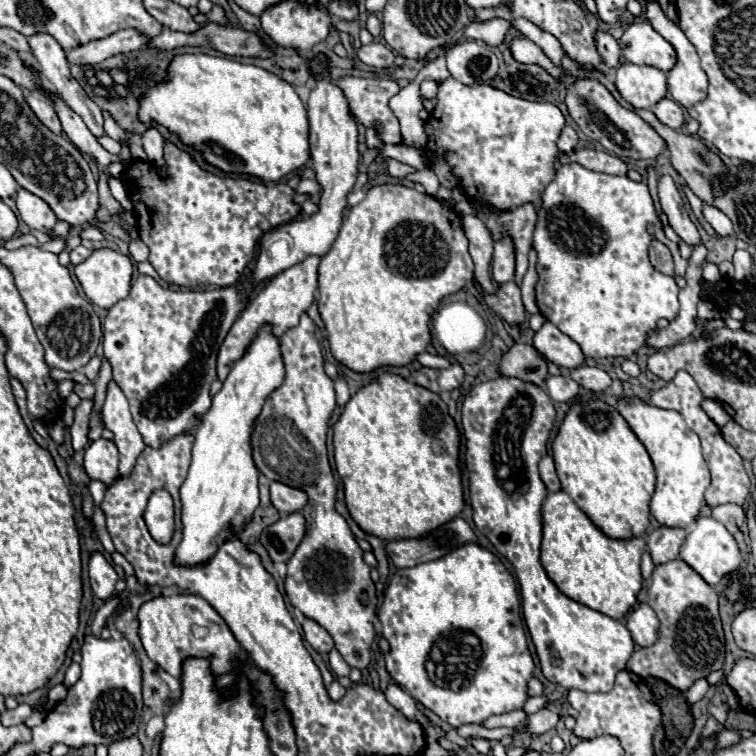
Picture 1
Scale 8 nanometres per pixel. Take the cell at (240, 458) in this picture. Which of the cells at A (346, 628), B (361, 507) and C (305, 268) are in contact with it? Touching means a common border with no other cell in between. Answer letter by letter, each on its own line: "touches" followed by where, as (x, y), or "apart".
A: touches (264, 403)
B: apart
C: touches (249, 344)

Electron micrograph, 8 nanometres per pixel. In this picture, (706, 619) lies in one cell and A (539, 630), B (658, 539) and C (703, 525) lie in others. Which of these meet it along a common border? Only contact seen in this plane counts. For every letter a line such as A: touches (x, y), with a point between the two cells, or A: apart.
A: touches (628, 659)
B: touches (666, 561)
C: touches (696, 571)

